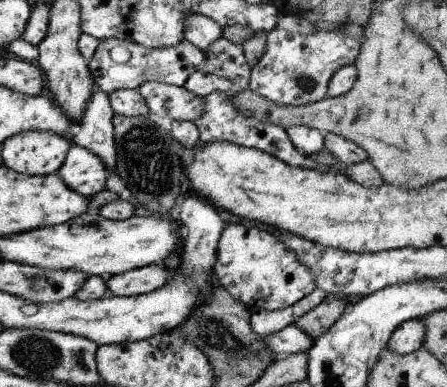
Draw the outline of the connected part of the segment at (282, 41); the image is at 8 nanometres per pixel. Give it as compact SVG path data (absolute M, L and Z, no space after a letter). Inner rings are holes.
M356 22L339 25L340 29L330 31L313 31L310 34L299 32L290 33L277 26L266 36L266 49L255 66L251 67L248 88L264 96L276 105L293 105L300 107L309 103L316 103L327 97L328 84L331 77L340 68L353 65L360 51L364 38L364 28Z

